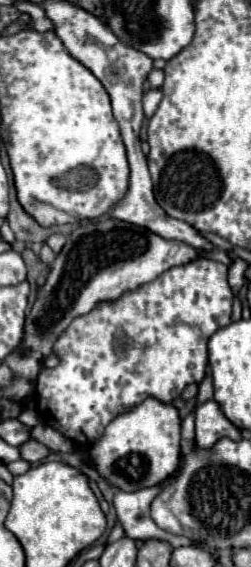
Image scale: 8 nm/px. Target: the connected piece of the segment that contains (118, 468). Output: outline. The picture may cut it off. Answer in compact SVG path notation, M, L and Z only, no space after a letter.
M148 397L124 415L118 415L104 431L102 439L90 447L100 475L120 491L138 491L170 477L180 463L180 413L174 405Z

